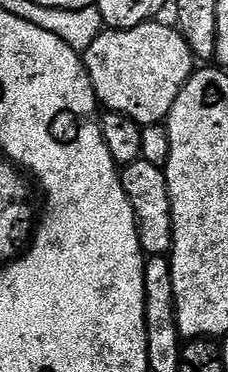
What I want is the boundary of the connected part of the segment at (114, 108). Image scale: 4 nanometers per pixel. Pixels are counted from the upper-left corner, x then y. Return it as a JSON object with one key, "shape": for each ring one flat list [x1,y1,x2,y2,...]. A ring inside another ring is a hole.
{"shape":[[156,19,132,29,107,29,82,54,96,102,104,110,129,115,142,126,166,122,177,95,197,68,189,43,178,28,161,22]]}

